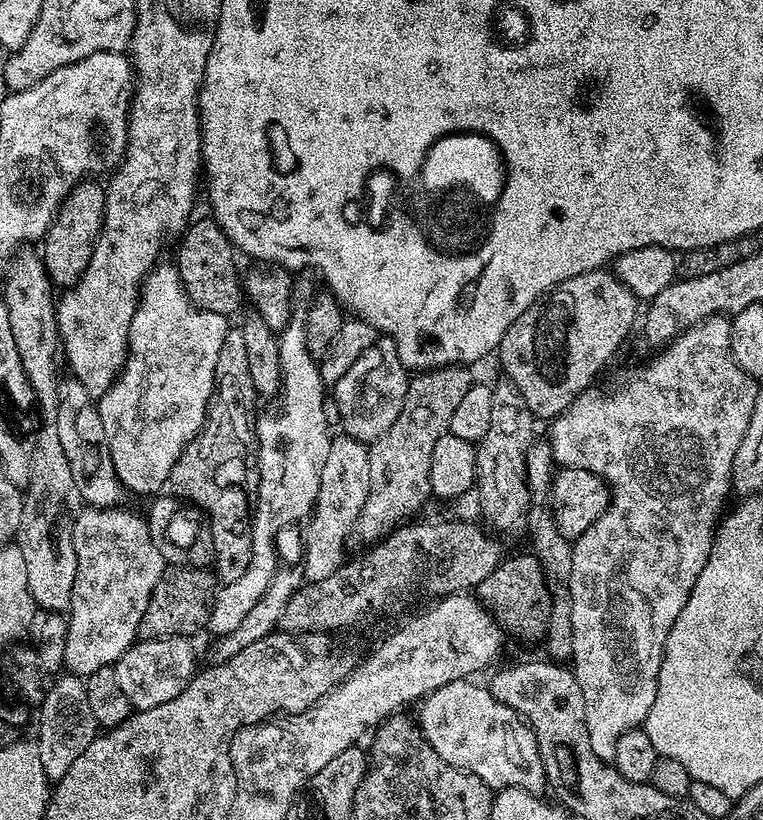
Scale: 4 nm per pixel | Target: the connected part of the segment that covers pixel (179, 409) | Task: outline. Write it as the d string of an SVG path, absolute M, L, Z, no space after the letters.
M157 263L144 280L140 305L136 307L130 324L124 369L110 390L106 390L98 400L116 476L129 493L156 492L165 487L169 474L174 470L174 462L178 462L182 450L186 450L188 443L200 433L204 416L208 413L208 402L216 388L222 338L226 338L230 327L229 317L195 308L192 299L184 292L184 283L180 281L175 263L164 263Z

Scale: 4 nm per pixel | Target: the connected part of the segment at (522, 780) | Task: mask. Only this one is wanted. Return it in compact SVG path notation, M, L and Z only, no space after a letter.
M471 679L452 681L419 701L420 733L450 766L482 778L493 790L521 788L543 793L544 763L528 722L510 706L494 698L491 687L471 684Z

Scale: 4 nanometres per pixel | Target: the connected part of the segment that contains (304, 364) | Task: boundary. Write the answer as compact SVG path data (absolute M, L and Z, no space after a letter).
M293 322L287 324L284 329L279 333L278 336L280 342L280 358L282 360L282 387L278 397L278 403L280 403L280 412L272 412L269 416L264 416L255 421L256 425L256 469L260 475L260 481L256 487L256 502L254 505L254 511L252 513L252 541L250 542L250 564L246 566L246 574L242 574L242 578L238 578L238 582L230 582L229 584L220 584L219 587L215 589L212 593L212 609L208 615L208 626L207 631L209 633L213 632L213 637L222 637L224 635L230 634L232 630L238 629L241 625L242 620L246 616L248 610L253 609L254 605L263 594L266 593L267 587L270 586L271 578L276 575L278 571L278 565L276 565L276 535L283 530L287 524L292 524L295 520L303 521L305 518L311 516L312 507L316 504L316 499L318 498L318 488L322 486L322 468L326 466L326 454L330 454L330 442L332 441L332 436L330 431L328 432L328 416L324 413L324 396L326 400L326 385L322 382L320 377L320 365L318 363L317 357L311 356L306 348L306 330L304 329L303 323Z

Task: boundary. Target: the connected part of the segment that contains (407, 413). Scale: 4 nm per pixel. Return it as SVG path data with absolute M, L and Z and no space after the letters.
M451 364L448 368L433 368L413 375L408 381L406 402L402 402L402 414L394 418L394 426L378 439L371 441L370 494L366 494L366 506L352 527L351 539L363 546L371 546L384 539L393 528L407 521L432 496L430 486L430 458L438 438L448 433L450 414L462 403L466 390L474 383L473 369Z

